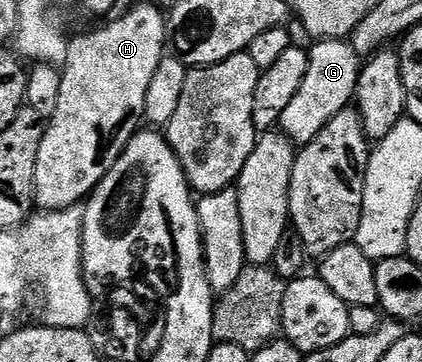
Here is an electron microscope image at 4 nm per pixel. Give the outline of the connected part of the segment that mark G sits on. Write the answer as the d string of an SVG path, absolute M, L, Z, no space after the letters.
M320 40L309 49L308 74L304 74L304 82L300 82L300 90L296 90L296 98L285 108L280 121L280 131L288 137L291 144L301 146L312 142L316 134L336 114L340 114L342 108L351 107L356 82L360 57L354 48L345 40Z

